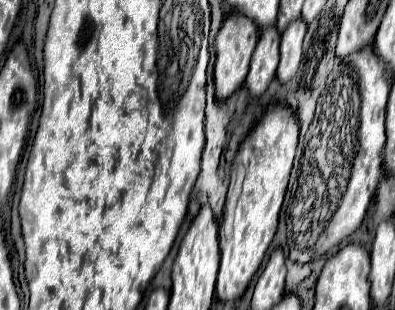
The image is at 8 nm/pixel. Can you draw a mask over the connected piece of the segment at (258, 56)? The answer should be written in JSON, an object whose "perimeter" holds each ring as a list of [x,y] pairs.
{"perimeter":[[[266,28],[266,32],[260,34],[260,40],[252,54],[250,72],[244,82],[252,98],[264,94],[270,80],[276,76],[278,44],[280,44],[280,32],[276,28]]]}

